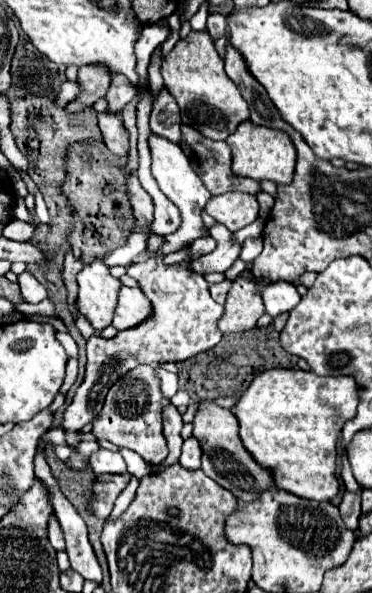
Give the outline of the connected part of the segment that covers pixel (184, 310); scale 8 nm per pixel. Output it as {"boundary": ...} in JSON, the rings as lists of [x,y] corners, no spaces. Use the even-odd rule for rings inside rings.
{"boundary":[[[129,175],[125,179],[127,197],[133,209],[135,227],[133,233],[147,233],[147,259],[139,263],[131,263],[127,267],[127,275],[137,279],[141,291],[151,301],[151,315],[133,329],[123,329],[111,339],[103,339],[99,335],[93,335],[87,341],[87,369],[85,379],[77,387],[71,405],[65,409],[63,417],[63,429],[67,431],[67,443],[73,447],[79,443],[75,433],[81,431],[83,425],[87,425],[103,407],[105,395],[109,387],[123,377],[127,371],[135,369],[137,365],[157,365],[157,363],[179,363],[185,361],[197,353],[209,351],[221,341],[221,333],[217,329],[217,321],[223,315],[223,305],[215,303],[209,293],[209,283],[203,275],[189,269],[191,261],[181,263],[165,263],[165,255],[161,251],[161,241],[165,241],[163,235],[157,235],[151,231],[153,223],[153,201],[147,191],[143,191],[137,175]]]}

